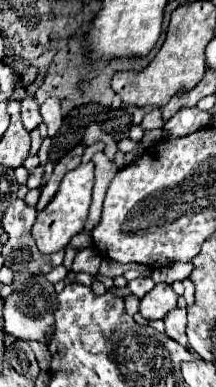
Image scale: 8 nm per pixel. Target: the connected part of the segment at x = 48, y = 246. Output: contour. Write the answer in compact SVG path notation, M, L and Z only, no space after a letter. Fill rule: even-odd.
M83 163L81 167L69 171L63 181L61 187L57 191L57 195L53 197L53 201L37 215L37 221L33 225L33 239L39 247L41 253L55 253L59 249L65 249L71 241L73 235L83 231L83 225L87 221L87 213L89 213L89 205L91 205L91 191L93 191L93 163Z

